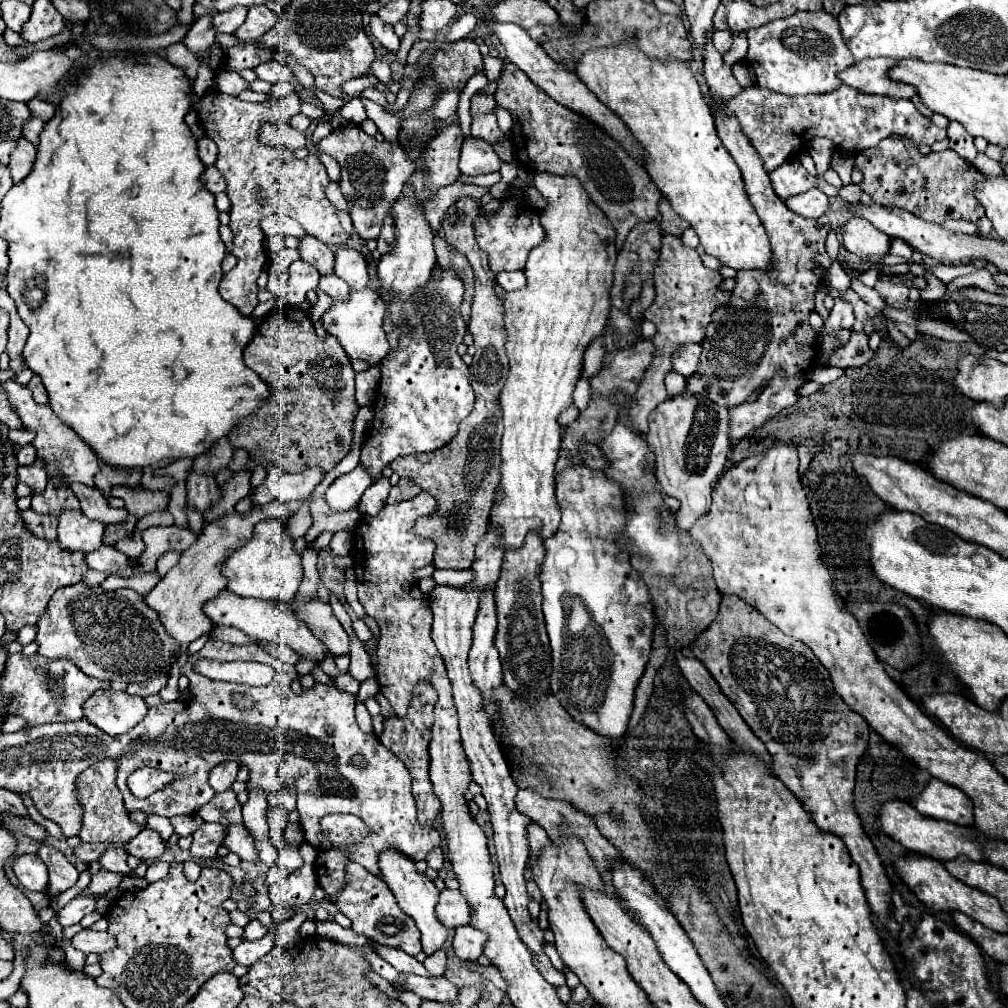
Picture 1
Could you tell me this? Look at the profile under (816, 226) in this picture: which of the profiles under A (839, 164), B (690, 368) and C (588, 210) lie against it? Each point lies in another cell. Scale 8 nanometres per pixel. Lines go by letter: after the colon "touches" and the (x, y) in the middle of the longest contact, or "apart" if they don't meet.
A: apart
B: touches (700, 362)
C: apart

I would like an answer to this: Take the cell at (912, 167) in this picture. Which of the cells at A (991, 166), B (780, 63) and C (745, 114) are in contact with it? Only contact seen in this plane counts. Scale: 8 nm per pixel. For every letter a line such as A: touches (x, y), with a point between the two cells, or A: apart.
A: touches (976, 168)
B: apart
C: touches (888, 136)

